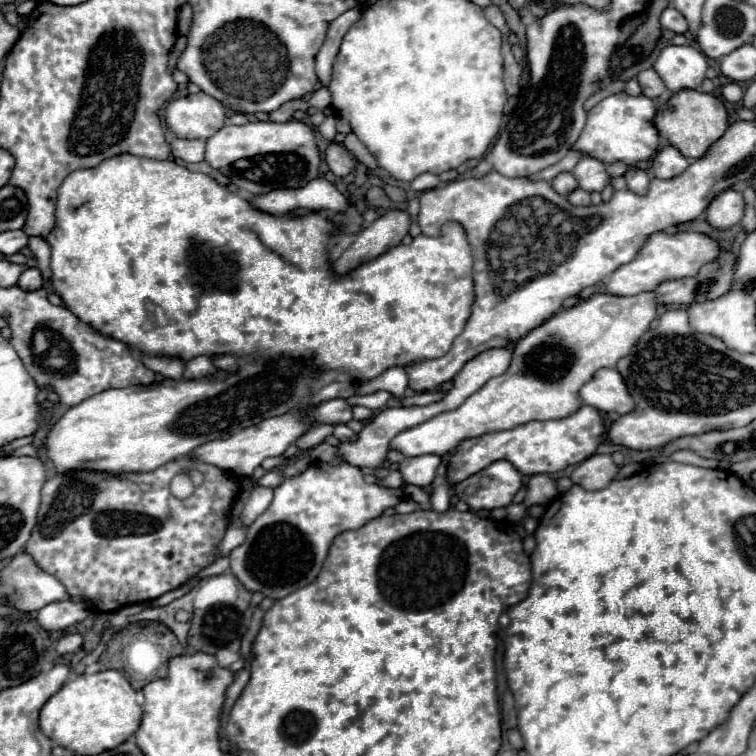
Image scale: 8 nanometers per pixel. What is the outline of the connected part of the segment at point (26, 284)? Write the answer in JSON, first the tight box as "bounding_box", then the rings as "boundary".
{"bounding_box":[18,268,42,290],"boundary":[[[26,268],[22,272],[22,276],[18,278],[18,286],[22,290],[38,290],[42,286],[42,276],[40,276],[38,268]]]}

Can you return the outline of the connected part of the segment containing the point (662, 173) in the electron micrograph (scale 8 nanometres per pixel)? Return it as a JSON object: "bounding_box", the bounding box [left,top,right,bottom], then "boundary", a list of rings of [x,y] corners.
{"bounding_box":[652,146,690,178],"boundary":[[[666,146],[654,156],[652,174],[656,178],[674,178],[674,176],[678,176],[678,172],[684,172],[688,166],[690,166],[690,160],[686,156],[682,156],[682,152],[678,152],[678,148]]]}

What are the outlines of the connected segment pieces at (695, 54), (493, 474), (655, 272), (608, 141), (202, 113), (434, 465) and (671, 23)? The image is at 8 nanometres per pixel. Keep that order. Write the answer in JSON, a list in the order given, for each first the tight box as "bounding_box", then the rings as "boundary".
[{"bounding_box":[654,46,708,94],"boundary":[[[666,46],[654,62],[654,70],[674,94],[682,88],[698,90],[706,78],[708,58],[696,46]]]},{"bounding_box":[455,460,522,510],"boundary":[[[500,460],[500,462],[494,462],[492,466],[476,472],[474,476],[468,476],[464,482],[457,484],[455,494],[460,500],[467,503],[472,510],[482,510],[482,508],[494,510],[494,508],[508,506],[512,502],[514,494],[522,486],[522,474],[510,462]]]},{"bounding_box":[608,232,722,296],"boundary":[[[656,232],[648,238],[646,246],[640,250],[636,260],[620,266],[610,276],[608,292],[616,294],[616,296],[634,296],[640,292],[652,292],[658,288],[658,284],[662,284],[666,280],[696,276],[700,272],[702,264],[708,264],[710,260],[718,258],[718,252],[722,252],[720,242],[710,238],[708,234],[700,234],[700,232],[678,232],[678,234]]]},{"bounding_box":[574,92,660,166],"boundary":[[[626,92],[610,94],[588,112],[586,126],[574,148],[588,152],[590,156],[602,162],[622,160],[630,166],[636,166],[642,160],[650,160],[658,152],[658,142],[660,142],[660,132],[654,124],[656,112],[658,108],[654,100],[642,94],[640,96],[630,96]]]},{"bounding_box":[166,92,226,138],"boundary":[[[198,92],[192,96],[184,96],[172,100],[166,106],[166,126],[178,138],[210,138],[218,128],[226,124],[226,108],[222,102],[214,100],[212,96]]]},{"bounding_box":[400,454,442,486],"boundary":[[[436,454],[414,456],[414,458],[406,458],[400,462],[400,472],[402,472],[402,478],[406,484],[430,486],[440,462],[442,462],[442,458]]]},{"bounding_box":[660,8,688,34],"boundary":[[[666,8],[660,16],[660,24],[662,28],[666,30],[672,30],[676,34],[684,34],[688,32],[688,24],[686,24],[686,18],[676,10],[676,8]]]}]

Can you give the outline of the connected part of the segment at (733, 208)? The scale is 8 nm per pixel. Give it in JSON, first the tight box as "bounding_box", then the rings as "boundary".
{"bounding_box":[706,188,744,228],"boundary":[[[728,188],[726,192],[718,194],[710,202],[706,214],[708,214],[708,222],[714,228],[730,228],[730,226],[738,224],[744,216],[744,196],[742,196],[742,192]]]}

